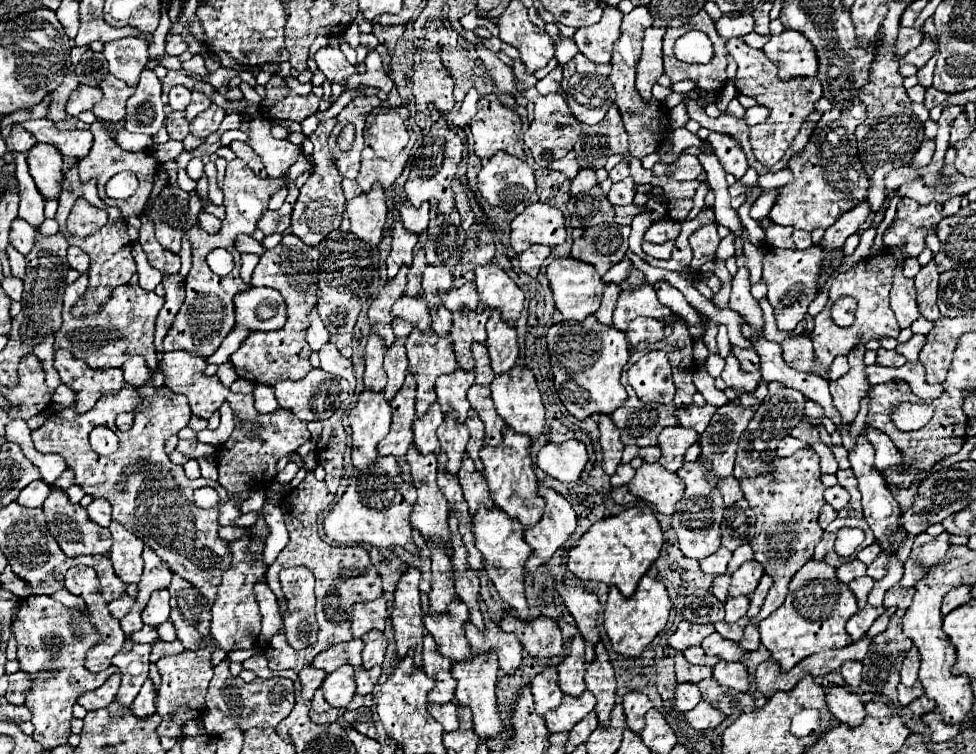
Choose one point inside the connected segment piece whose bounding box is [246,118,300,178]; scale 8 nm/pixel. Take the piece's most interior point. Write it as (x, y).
(278, 155)

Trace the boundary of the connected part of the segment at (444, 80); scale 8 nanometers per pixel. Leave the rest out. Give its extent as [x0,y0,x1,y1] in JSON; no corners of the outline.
[413,48,455,131]

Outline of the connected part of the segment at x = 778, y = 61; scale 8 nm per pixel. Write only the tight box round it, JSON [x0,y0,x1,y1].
[763,30,818,78]

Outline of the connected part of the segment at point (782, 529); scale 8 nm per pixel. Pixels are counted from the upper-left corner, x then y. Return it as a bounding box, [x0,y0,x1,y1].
[740,450,826,650]

